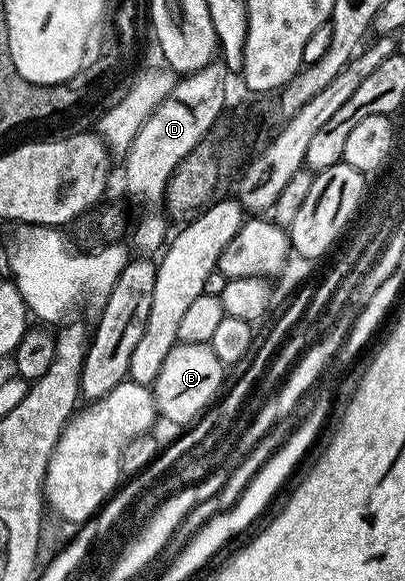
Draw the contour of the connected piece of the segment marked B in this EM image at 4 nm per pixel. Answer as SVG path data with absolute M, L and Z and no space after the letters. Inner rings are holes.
M212 344L174 345L167 359L163 359L163 367L151 386L158 414L175 425L183 425L181 427L192 424L200 414L210 408L209 400L217 392L216 397L222 392L221 380L224 379L225 373L227 373L226 366L222 365L215 355Z

